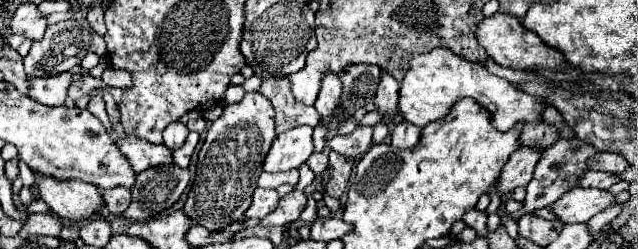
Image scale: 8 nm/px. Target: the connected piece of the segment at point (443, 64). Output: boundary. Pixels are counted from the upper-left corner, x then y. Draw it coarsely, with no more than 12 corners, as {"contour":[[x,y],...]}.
{"contour":[[451,49],[413,53],[399,89],[405,121],[425,127],[461,97],[495,129],[539,121],[541,97]]}

